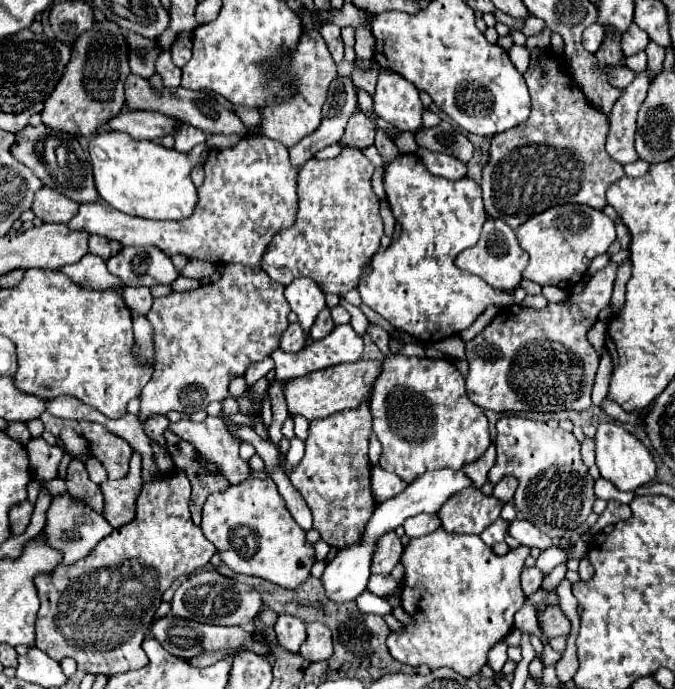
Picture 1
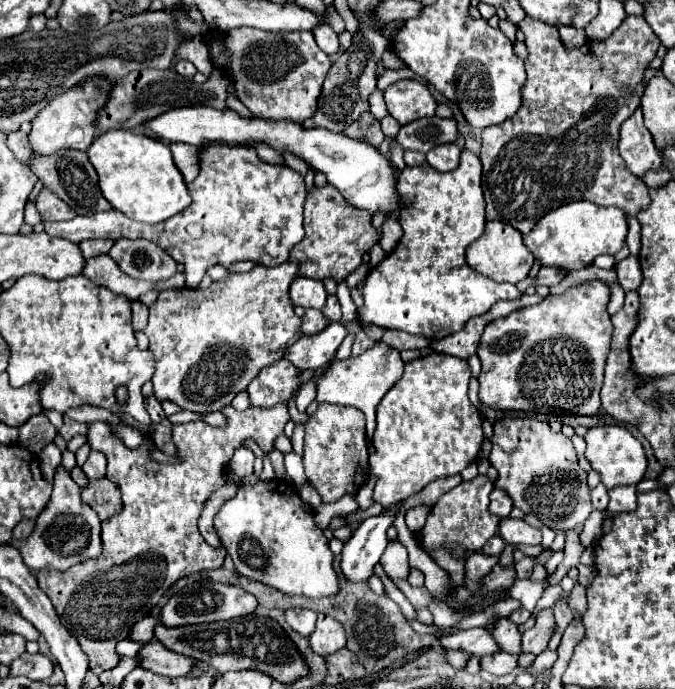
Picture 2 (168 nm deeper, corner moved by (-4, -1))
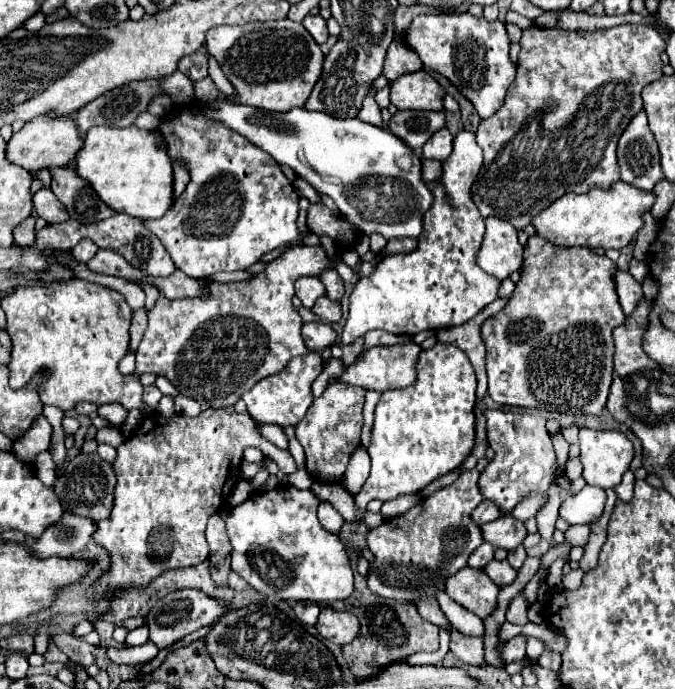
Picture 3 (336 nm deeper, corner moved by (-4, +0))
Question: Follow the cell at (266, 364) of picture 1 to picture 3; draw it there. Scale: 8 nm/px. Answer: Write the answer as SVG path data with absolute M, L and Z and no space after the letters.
M307 353L295 357L279 375L269 375L267 379L261 379L255 387L251 387L245 395L243 401L247 403L249 415L259 421L259 423L275 423L279 427L289 427L297 425L309 405L313 403L311 395L311 383L317 379L321 373L321 355L319 353Z

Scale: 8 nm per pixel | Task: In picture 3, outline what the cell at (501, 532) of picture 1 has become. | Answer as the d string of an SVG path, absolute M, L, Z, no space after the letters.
M483 543L481 547L477 547L471 557L469 557L469 567L475 567L475 569L483 569L487 563L493 561L493 553L495 553L495 547L491 543Z

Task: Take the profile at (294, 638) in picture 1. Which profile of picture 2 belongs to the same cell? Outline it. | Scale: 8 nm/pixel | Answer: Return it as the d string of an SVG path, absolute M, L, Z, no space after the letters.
M291 608L285 612L287 622L291 624L293 630L309 636L315 628L315 620L317 620L317 612L315 610L305 610L305 608Z

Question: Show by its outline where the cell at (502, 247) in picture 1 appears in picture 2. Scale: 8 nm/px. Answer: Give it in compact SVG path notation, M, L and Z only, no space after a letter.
M487 222L485 234L467 248L467 264L495 282L511 282L511 284L521 282L523 278L527 278L533 260L535 258L531 250L523 244L521 232L515 230L511 224L503 222Z

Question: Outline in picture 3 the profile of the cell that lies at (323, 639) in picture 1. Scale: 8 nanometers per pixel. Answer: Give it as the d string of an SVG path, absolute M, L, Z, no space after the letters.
M323 607L317 619L317 631L323 639L333 641L337 645L347 645L359 633L359 621L353 613L335 611L331 607Z

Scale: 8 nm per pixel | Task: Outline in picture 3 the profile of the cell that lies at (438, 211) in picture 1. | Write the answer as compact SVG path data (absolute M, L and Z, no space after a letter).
M461 131L453 139L453 153L443 161L441 179L429 185L431 191L435 191L435 203L423 217L423 233L417 239L417 249L407 255L383 257L373 273L361 277L355 285L349 317L341 333L343 345L351 345L371 329L383 329L395 335L417 335L421 331L457 327L497 299L501 281L481 271L475 263L485 221L471 199L471 185L479 175L481 163L483 151L475 143L475 135Z

